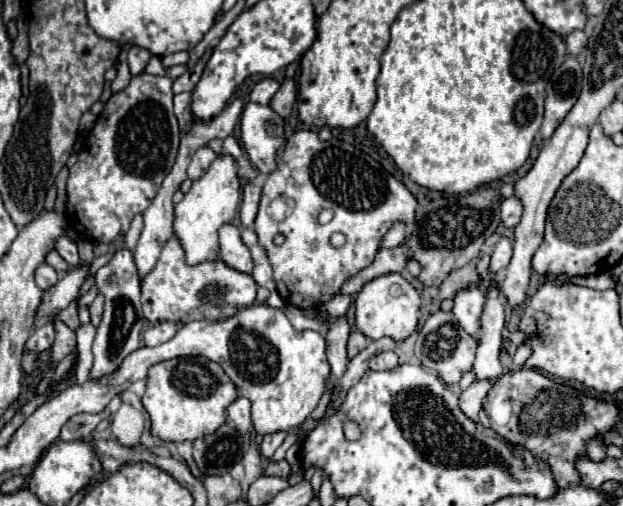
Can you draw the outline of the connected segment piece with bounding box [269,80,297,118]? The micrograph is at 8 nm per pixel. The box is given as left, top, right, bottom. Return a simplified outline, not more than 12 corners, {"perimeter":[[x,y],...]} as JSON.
{"perimeter":[[285,80],[271,106],[287,118],[297,98],[295,82]]}

